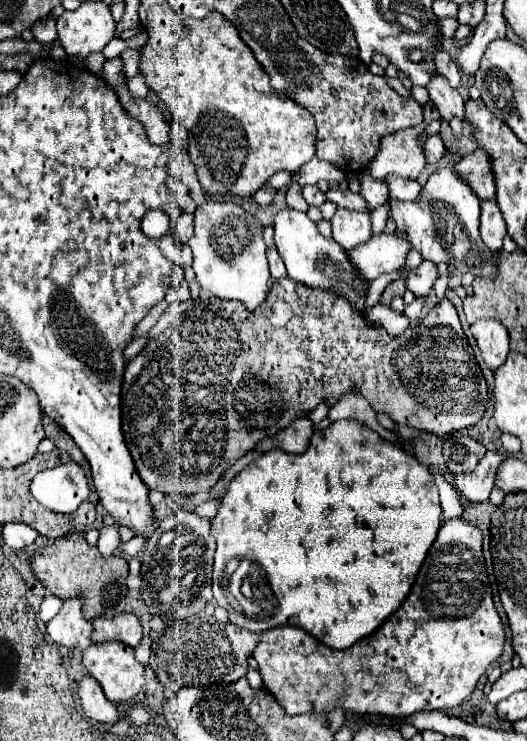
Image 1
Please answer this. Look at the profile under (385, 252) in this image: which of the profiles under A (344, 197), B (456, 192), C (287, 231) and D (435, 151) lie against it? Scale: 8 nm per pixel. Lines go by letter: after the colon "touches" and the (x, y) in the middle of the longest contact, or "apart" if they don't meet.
A: apart
B: touches (405, 237)
C: touches (355, 270)
D: apart

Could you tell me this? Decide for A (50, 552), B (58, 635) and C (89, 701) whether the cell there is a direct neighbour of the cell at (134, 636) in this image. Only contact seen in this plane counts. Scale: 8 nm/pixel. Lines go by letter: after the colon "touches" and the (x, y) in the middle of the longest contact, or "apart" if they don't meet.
A: touches (99, 616)
B: touches (92, 631)
C: apart

